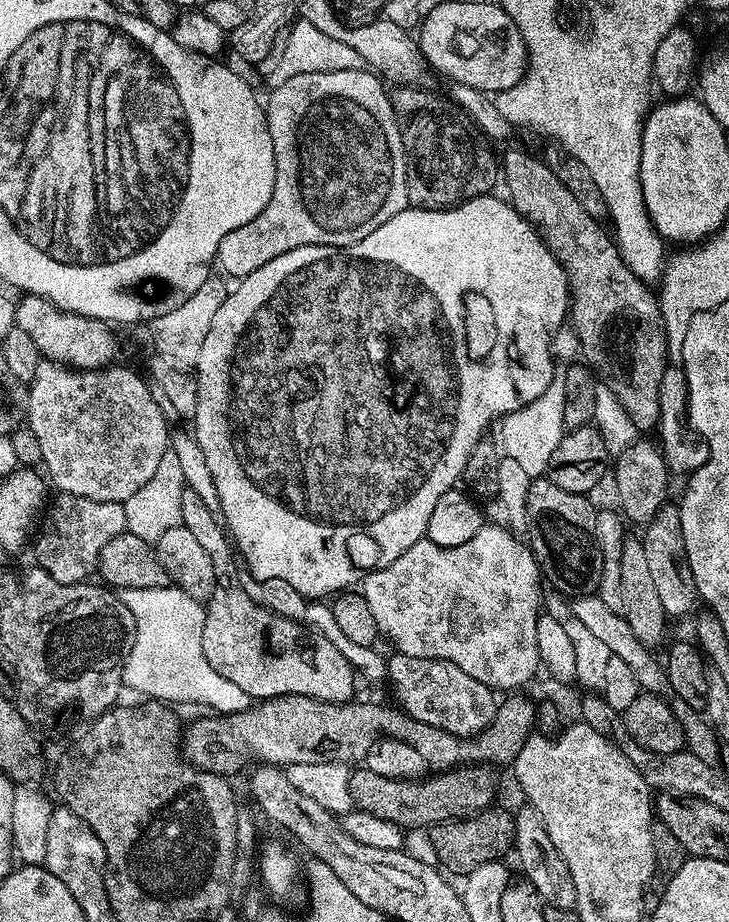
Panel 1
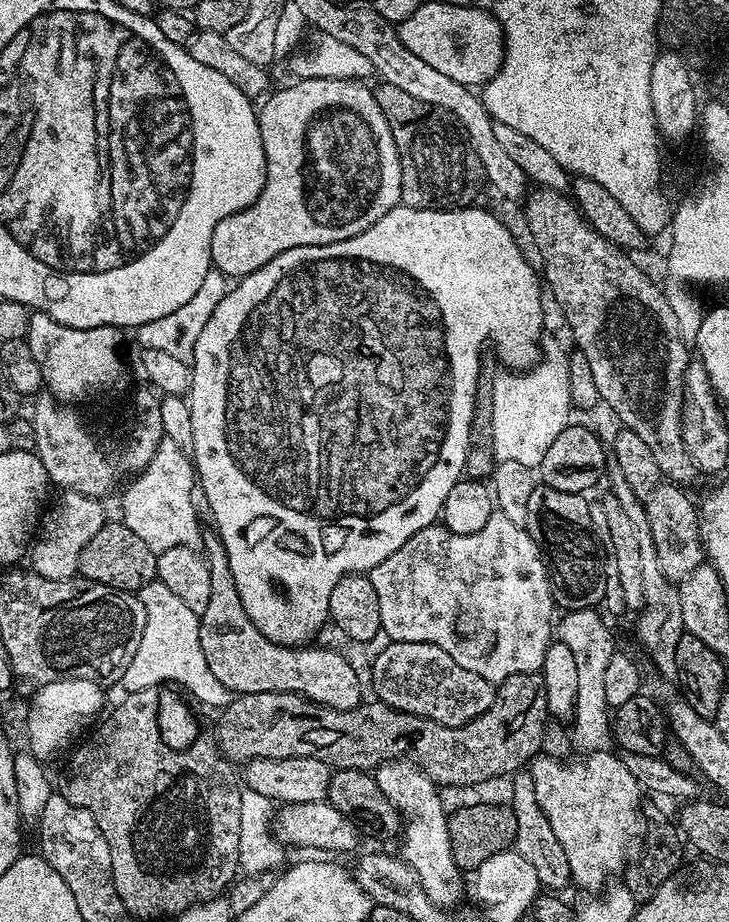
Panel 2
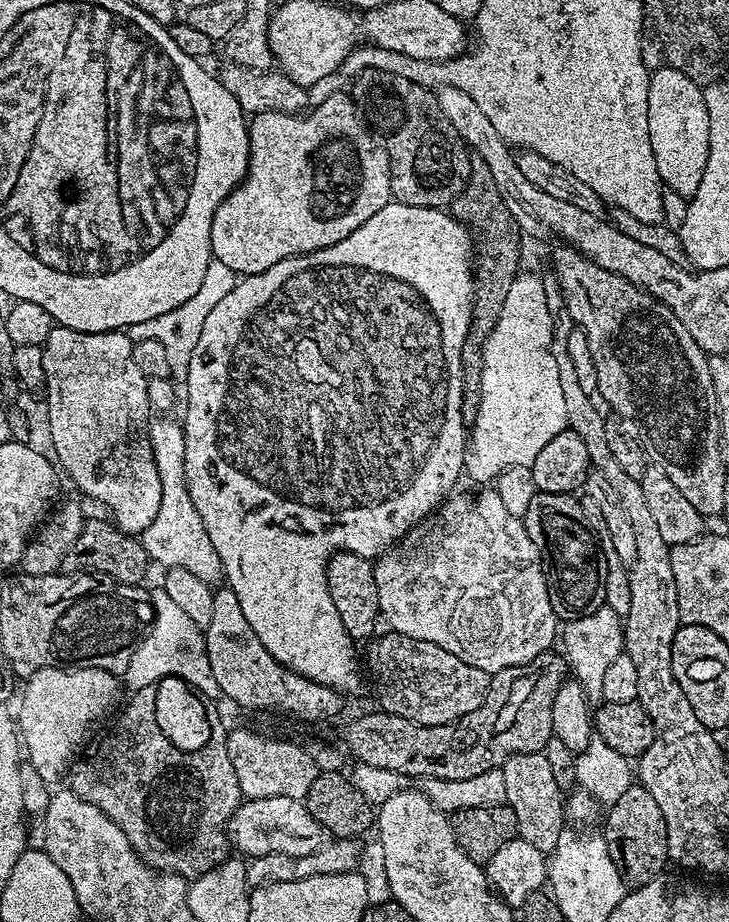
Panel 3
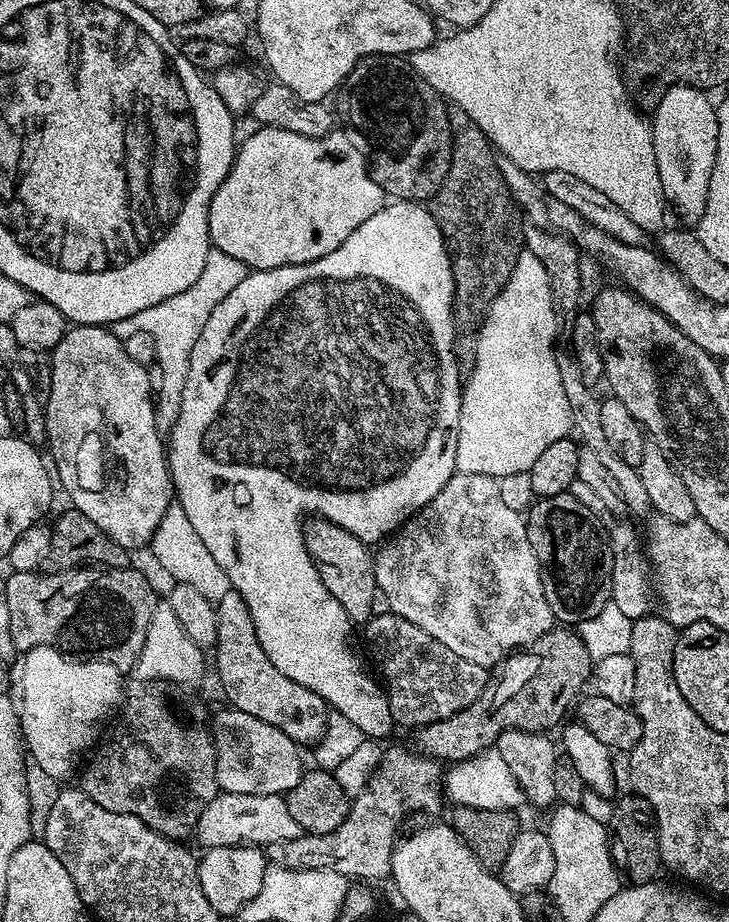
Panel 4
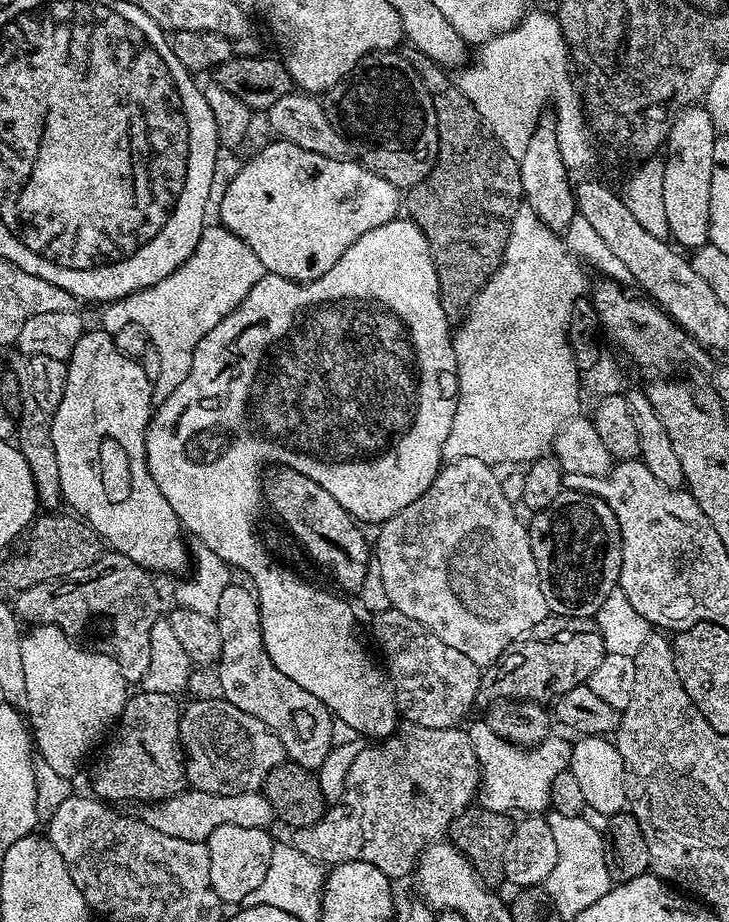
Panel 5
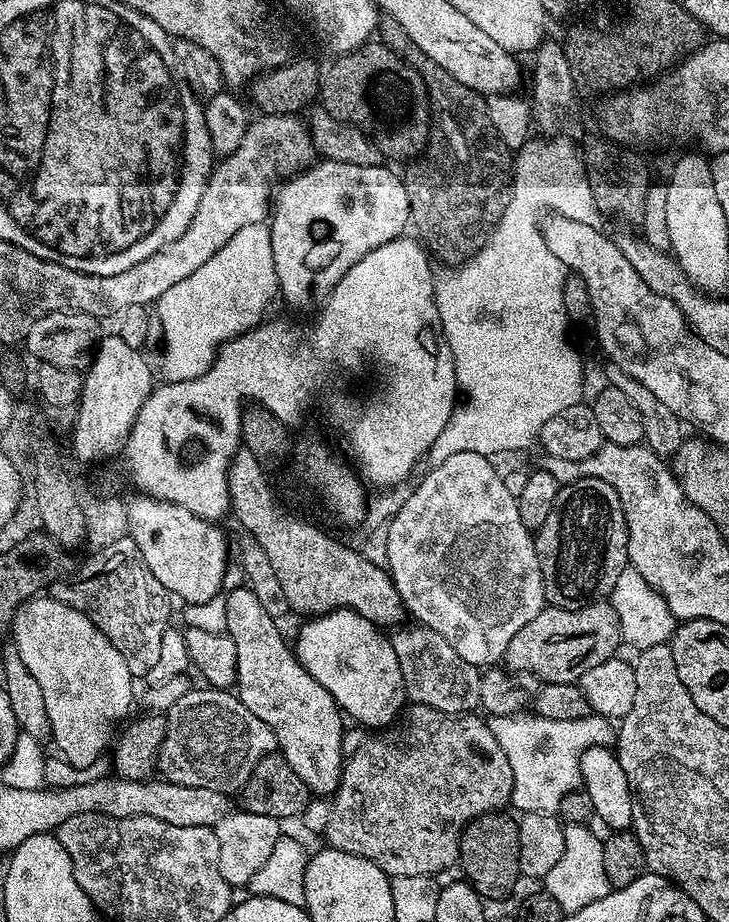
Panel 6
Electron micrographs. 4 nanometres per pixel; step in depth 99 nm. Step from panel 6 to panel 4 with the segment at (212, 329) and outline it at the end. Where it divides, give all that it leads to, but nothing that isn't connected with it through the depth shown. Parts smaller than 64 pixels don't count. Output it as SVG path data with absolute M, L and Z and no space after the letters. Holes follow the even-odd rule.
M212 248L206 254L206 266L202 266L202 274L198 274L198 282L190 286L190 290L182 290L182 294L174 294L174 298L166 298L166 302L158 302L158 306L150 306L138 314L130 314L130 318L122 318L110 326L111 332L125 340L130 334L138 334L143 330L151 334L158 345L156 364L163 371L163 387L154 393L154 422L162 434L172 431L174 422L178 422L178 414L182 410L182 394L186 386L186 378L190 370L190 350L194 350L194 342L198 342L198 334L202 334L202 326L206 326L206 318L242 282L242 278L248 275L250 269L238 258L230 258L222 248Z

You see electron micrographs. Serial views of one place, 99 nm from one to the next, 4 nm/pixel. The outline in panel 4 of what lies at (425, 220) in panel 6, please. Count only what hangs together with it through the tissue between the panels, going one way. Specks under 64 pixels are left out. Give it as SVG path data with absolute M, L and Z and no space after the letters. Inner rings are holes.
M456 106L449 111L448 121L452 127L452 157L448 176L442 186L432 195L430 211L438 230L442 234L444 244L448 248L448 257L452 263L454 274L454 358L461 377L472 375L474 362L478 352L478 338L488 316L494 298L506 286L514 266L518 262L524 248L525 221L522 219L520 207L516 205L515 198L510 194L506 182L500 173L497 153L494 151L484 131L474 123L464 111Z

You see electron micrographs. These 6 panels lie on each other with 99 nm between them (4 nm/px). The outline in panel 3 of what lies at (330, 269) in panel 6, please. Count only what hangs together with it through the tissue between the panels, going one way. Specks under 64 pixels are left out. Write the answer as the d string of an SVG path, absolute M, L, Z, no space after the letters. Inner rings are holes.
M351 99L328 100L325 104L318 104L303 114L257 112L248 120L248 141L250 142L248 173L244 175L243 182L217 206L212 219L213 257L218 262L223 262L225 266L230 266L230 270L234 270L241 277L253 276L262 270L270 270L270 266L274 266L291 256L304 256L308 252L317 252L326 246L334 246L338 242L342 242L342 238L354 234L354 230L358 230L358 226L362 226L370 218L374 218L374 214L378 214L378 210L382 210L392 200L392 175L390 174L388 151L370 131L360 109Z

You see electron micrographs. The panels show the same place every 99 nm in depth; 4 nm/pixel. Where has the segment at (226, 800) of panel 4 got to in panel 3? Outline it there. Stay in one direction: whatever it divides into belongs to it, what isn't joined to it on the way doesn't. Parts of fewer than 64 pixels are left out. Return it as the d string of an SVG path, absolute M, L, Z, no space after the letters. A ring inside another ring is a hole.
M258 798L245 799L232 811L226 829L231 847L236 848L241 857L251 858L262 854L290 854L305 856L314 854L326 842L326 833L310 814L304 800L294 798Z

